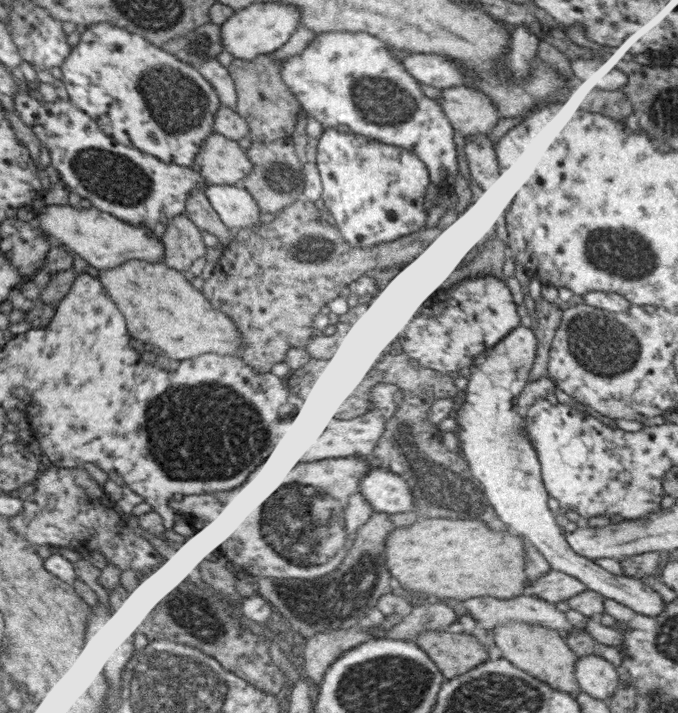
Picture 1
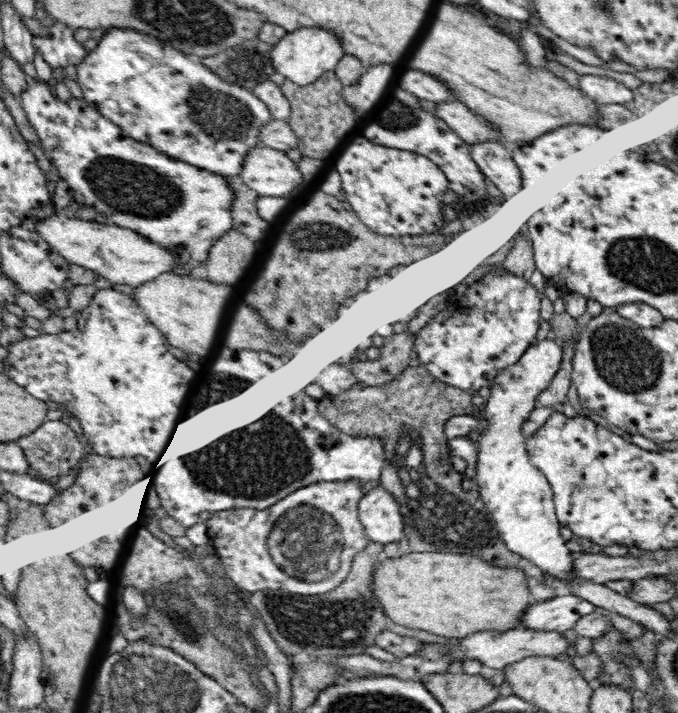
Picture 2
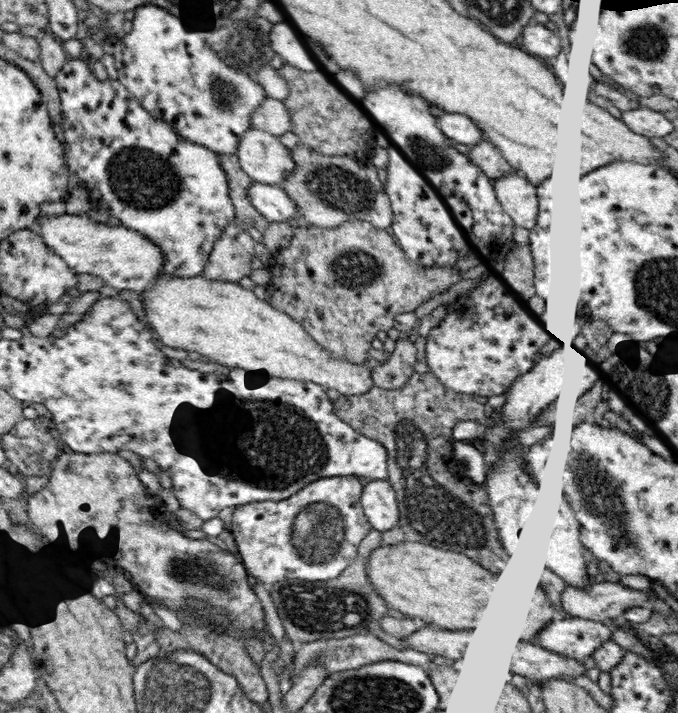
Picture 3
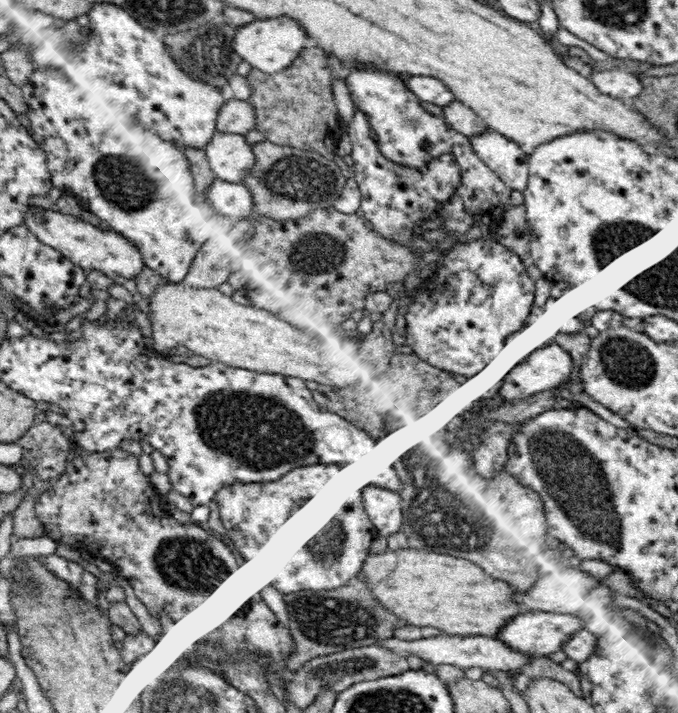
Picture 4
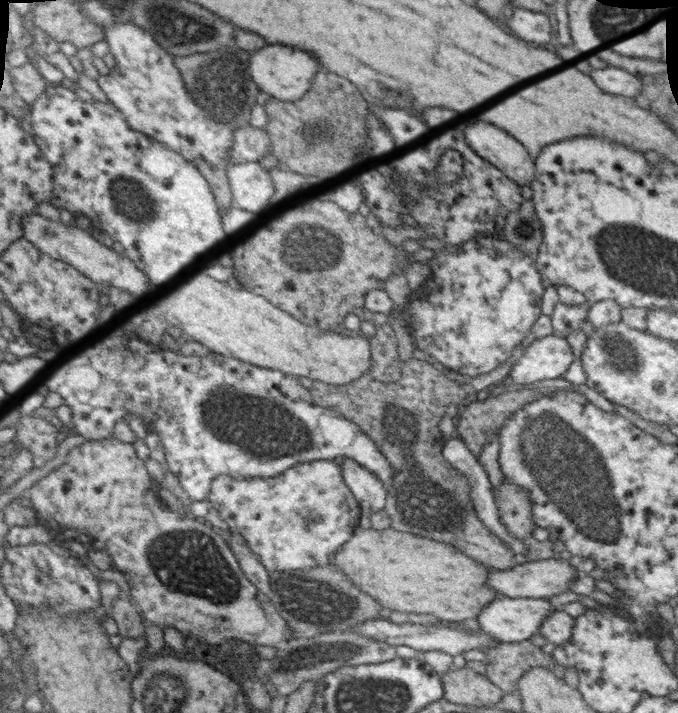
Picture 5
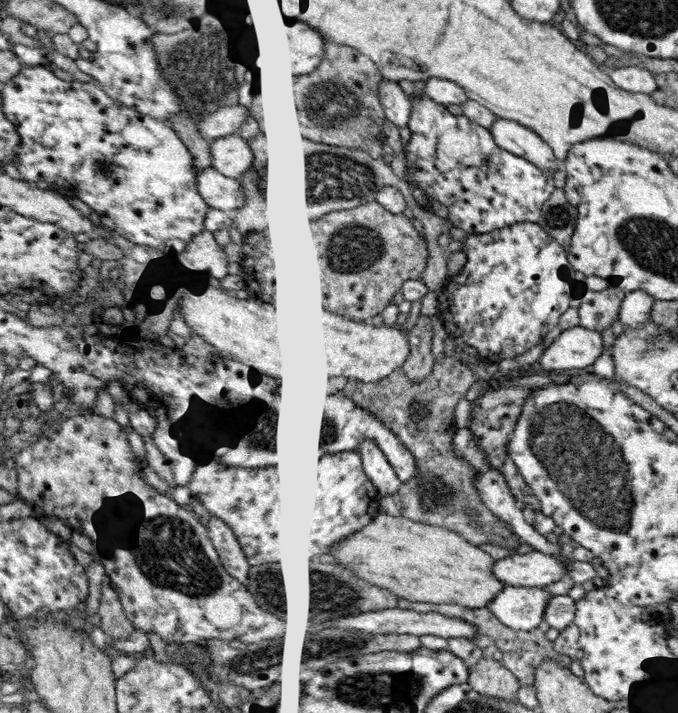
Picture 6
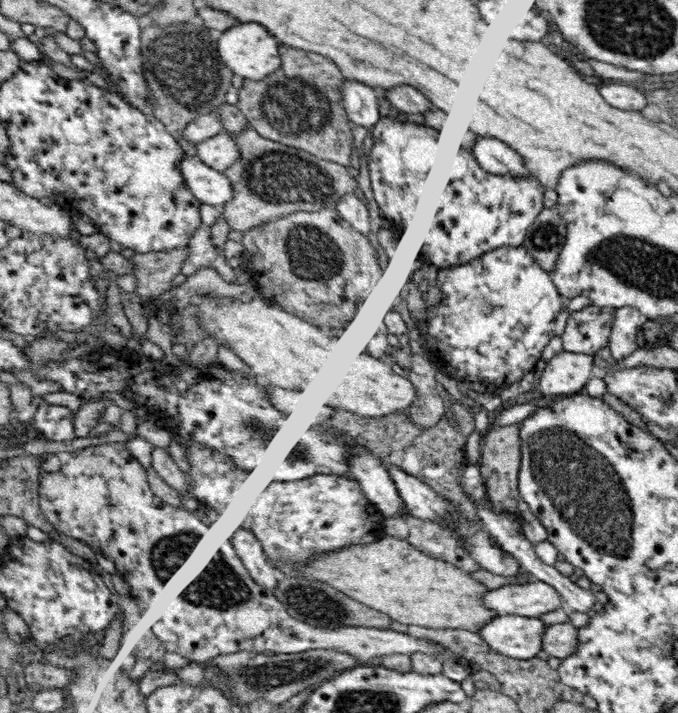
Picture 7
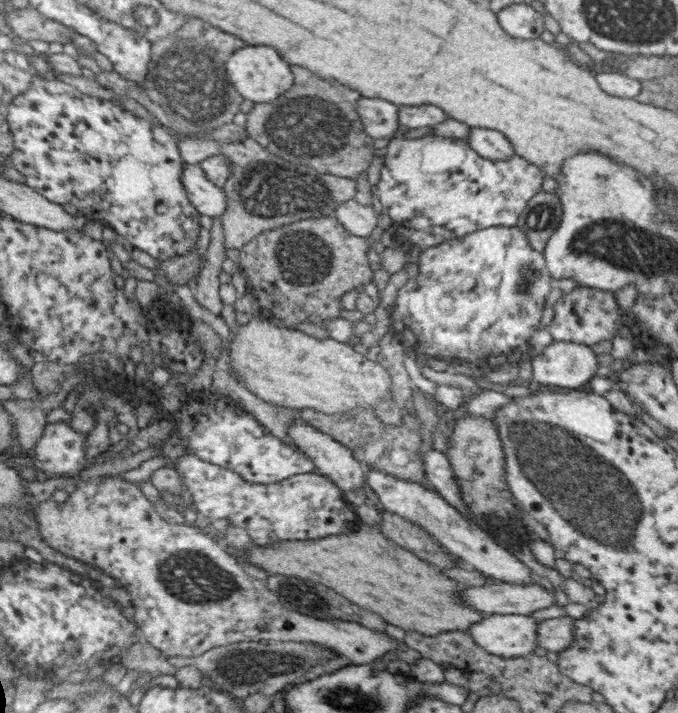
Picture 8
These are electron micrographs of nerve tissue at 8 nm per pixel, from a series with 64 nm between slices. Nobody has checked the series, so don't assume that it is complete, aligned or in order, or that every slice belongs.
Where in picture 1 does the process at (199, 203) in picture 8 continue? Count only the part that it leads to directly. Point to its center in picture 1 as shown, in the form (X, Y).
(237, 208)

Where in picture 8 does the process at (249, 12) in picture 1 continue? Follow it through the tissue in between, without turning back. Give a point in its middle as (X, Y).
(259, 75)

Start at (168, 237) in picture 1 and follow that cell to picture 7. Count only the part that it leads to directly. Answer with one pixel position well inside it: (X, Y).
(203, 253)

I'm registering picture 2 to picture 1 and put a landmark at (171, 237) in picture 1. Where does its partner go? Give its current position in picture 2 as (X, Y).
(213, 250)

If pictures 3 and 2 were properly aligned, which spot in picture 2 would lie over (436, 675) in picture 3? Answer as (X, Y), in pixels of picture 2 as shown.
(443, 688)

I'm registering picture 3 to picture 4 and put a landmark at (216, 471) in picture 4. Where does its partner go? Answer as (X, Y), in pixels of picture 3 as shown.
(230, 486)

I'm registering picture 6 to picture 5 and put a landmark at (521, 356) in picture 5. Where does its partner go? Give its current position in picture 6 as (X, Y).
(546, 346)

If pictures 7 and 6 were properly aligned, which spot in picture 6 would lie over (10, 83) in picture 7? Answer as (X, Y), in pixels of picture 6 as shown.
(11, 84)

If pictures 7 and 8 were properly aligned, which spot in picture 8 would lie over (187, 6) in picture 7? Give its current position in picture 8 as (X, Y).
(197, 26)

